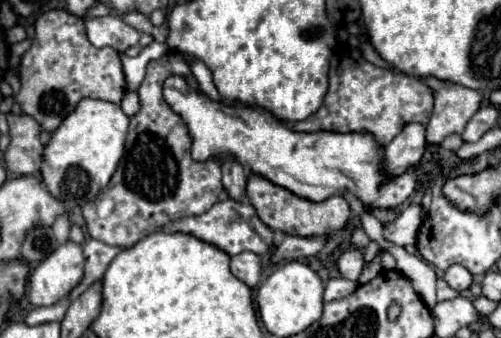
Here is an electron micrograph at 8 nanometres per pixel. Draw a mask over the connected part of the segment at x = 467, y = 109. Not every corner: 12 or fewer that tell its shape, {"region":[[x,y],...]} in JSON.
{"region":[[424,77],[436,91],[426,141],[464,131],[482,95]]}

